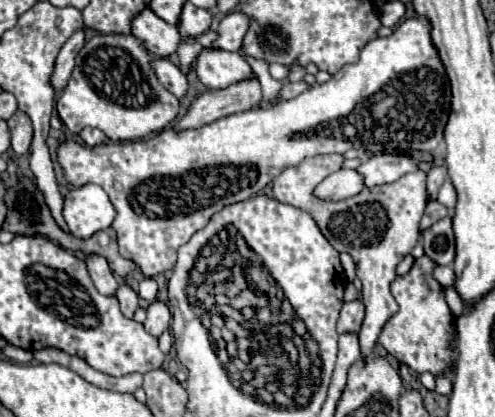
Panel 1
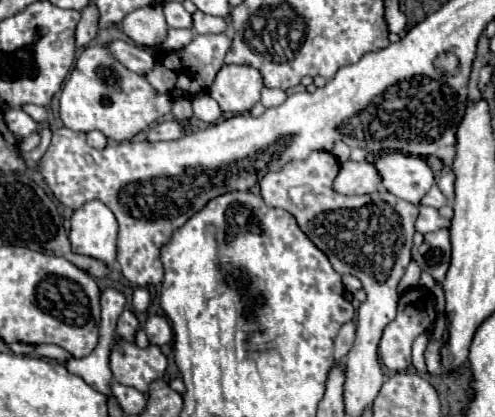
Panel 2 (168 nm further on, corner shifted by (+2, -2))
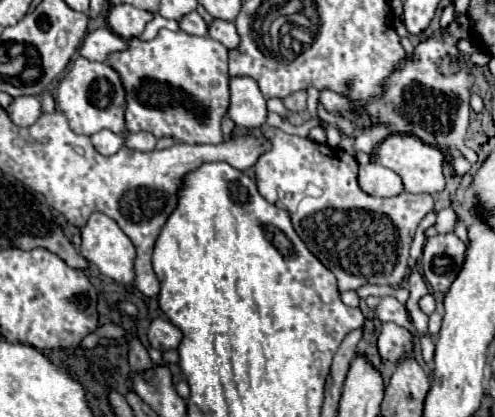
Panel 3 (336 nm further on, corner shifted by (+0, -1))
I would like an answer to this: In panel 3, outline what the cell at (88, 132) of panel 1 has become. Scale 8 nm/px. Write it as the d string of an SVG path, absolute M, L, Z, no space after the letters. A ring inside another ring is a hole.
M103 129L103 131L95 133L95 135L91 135L91 143L101 155L113 155L123 145L123 139L121 139L121 135L115 135L113 131Z

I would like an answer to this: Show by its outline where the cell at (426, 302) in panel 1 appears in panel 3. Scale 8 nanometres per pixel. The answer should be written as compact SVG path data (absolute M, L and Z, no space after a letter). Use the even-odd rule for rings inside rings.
M385 323L379 335L379 353L387 361L401 361L401 357L411 355L413 335L395 323Z

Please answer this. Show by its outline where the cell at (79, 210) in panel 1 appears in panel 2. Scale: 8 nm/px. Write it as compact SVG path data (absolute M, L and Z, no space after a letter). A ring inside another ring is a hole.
M87 202L71 216L71 246L75 254L91 256L107 266L117 260L117 220L103 202Z

